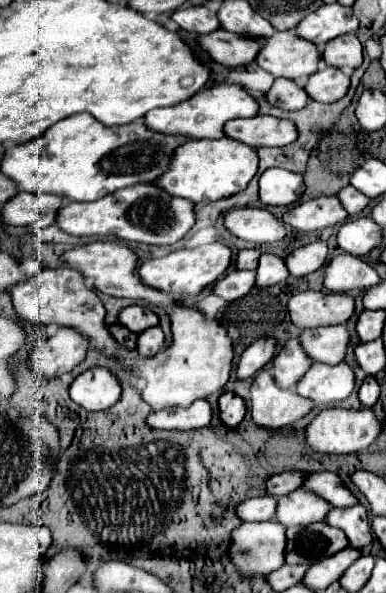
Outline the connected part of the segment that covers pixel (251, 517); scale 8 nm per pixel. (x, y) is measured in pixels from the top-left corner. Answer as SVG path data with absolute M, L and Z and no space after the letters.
M270 495L250 497L236 505L236 517L240 521L270 521L276 511L276 499Z

